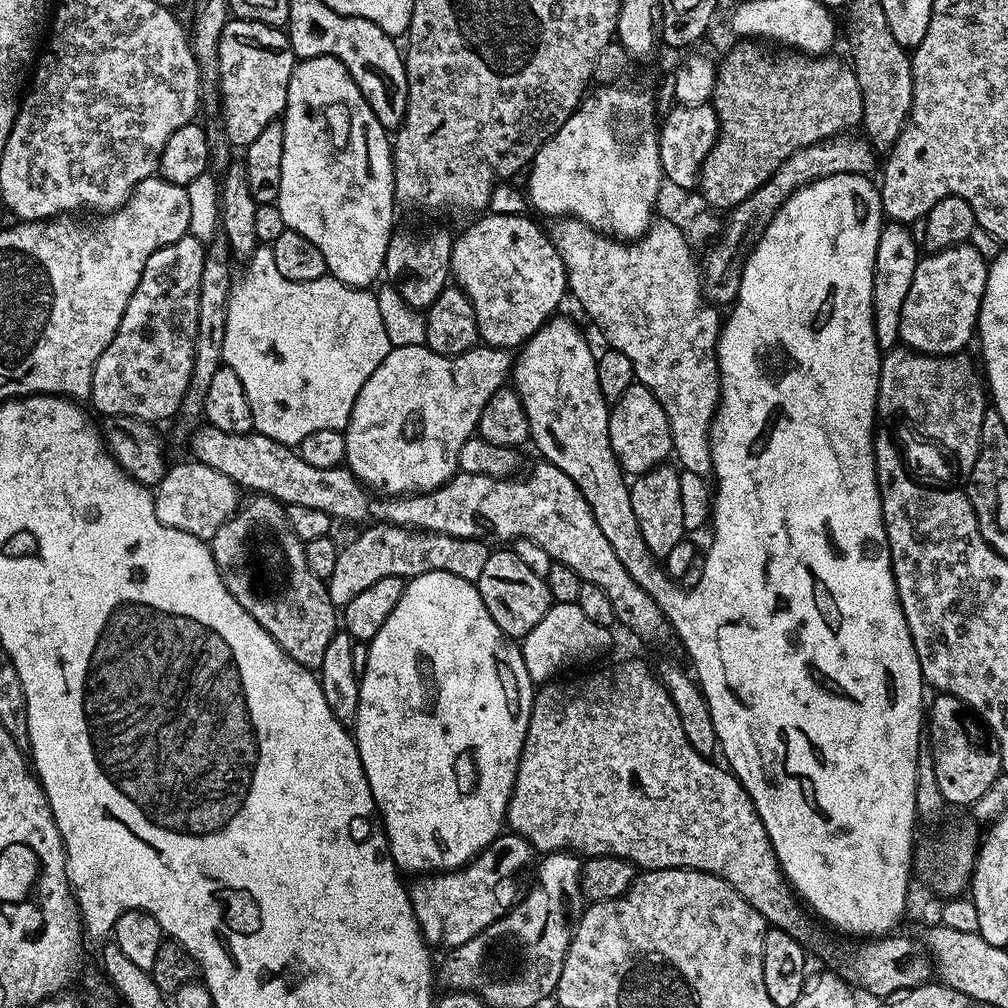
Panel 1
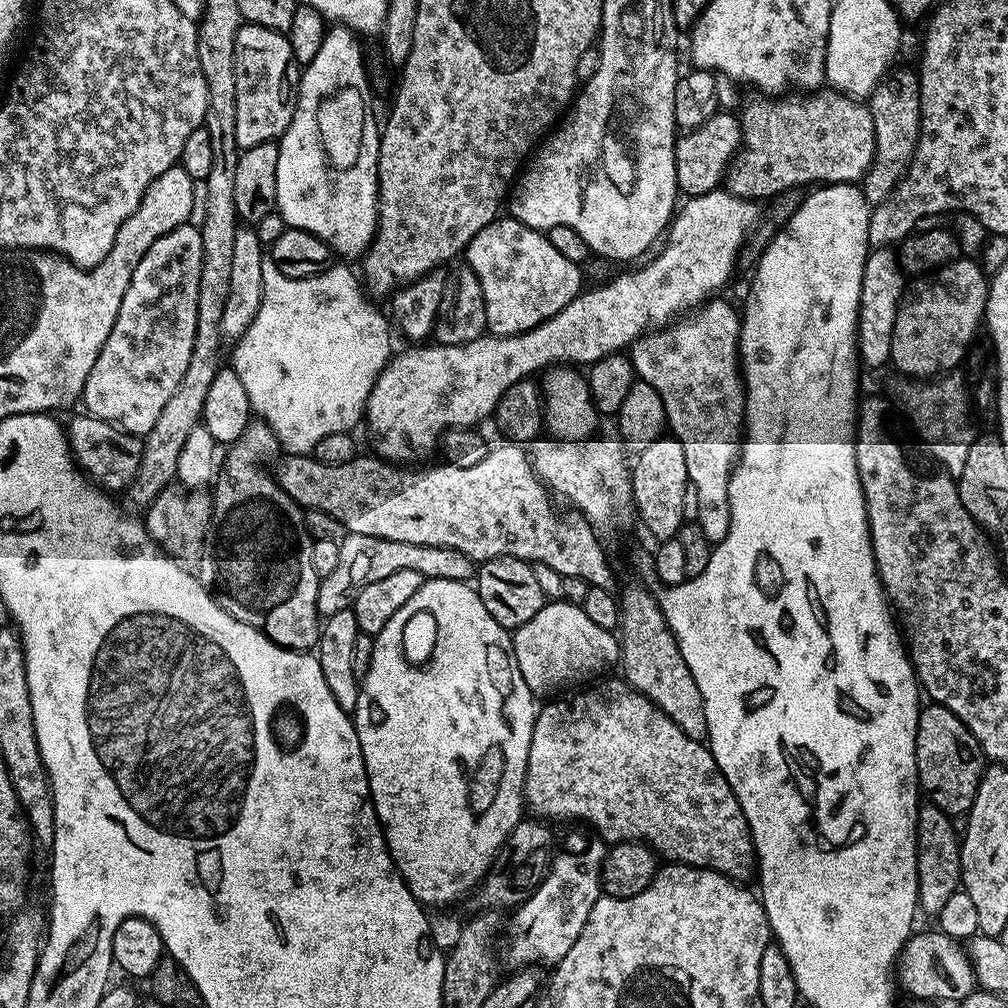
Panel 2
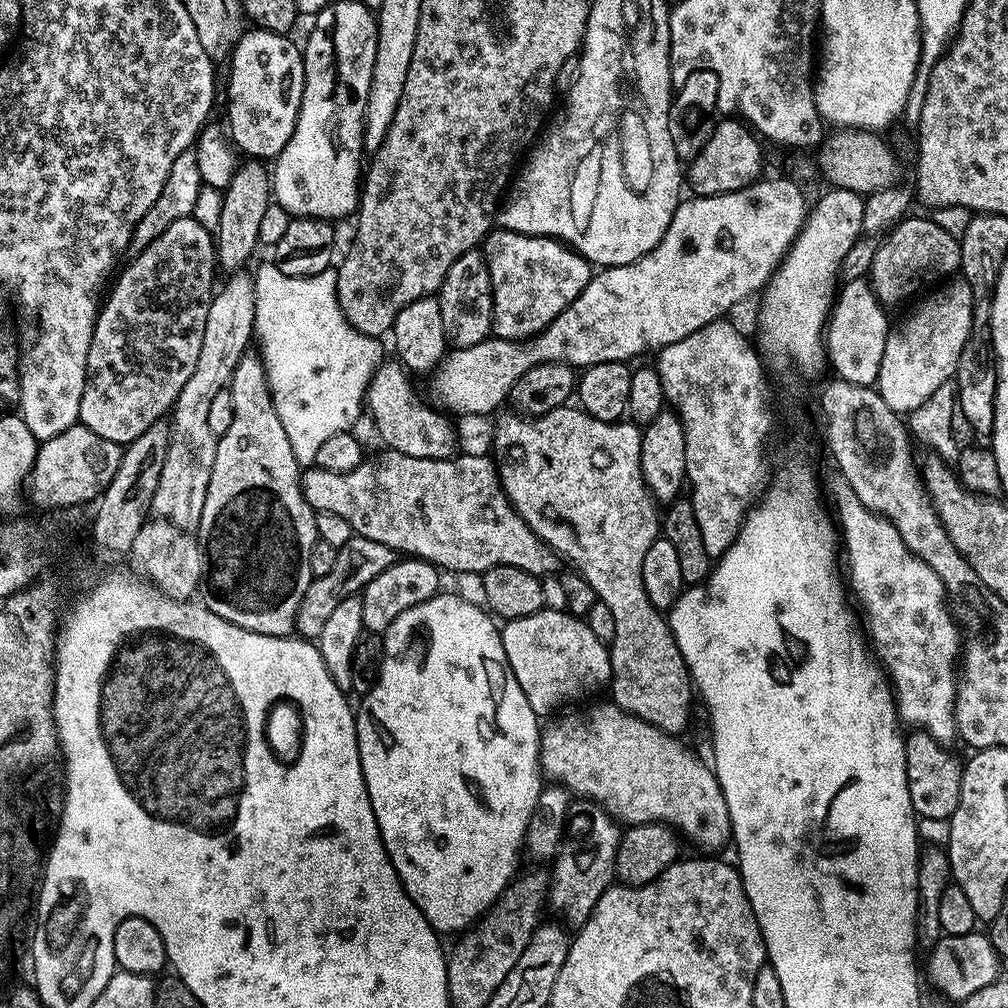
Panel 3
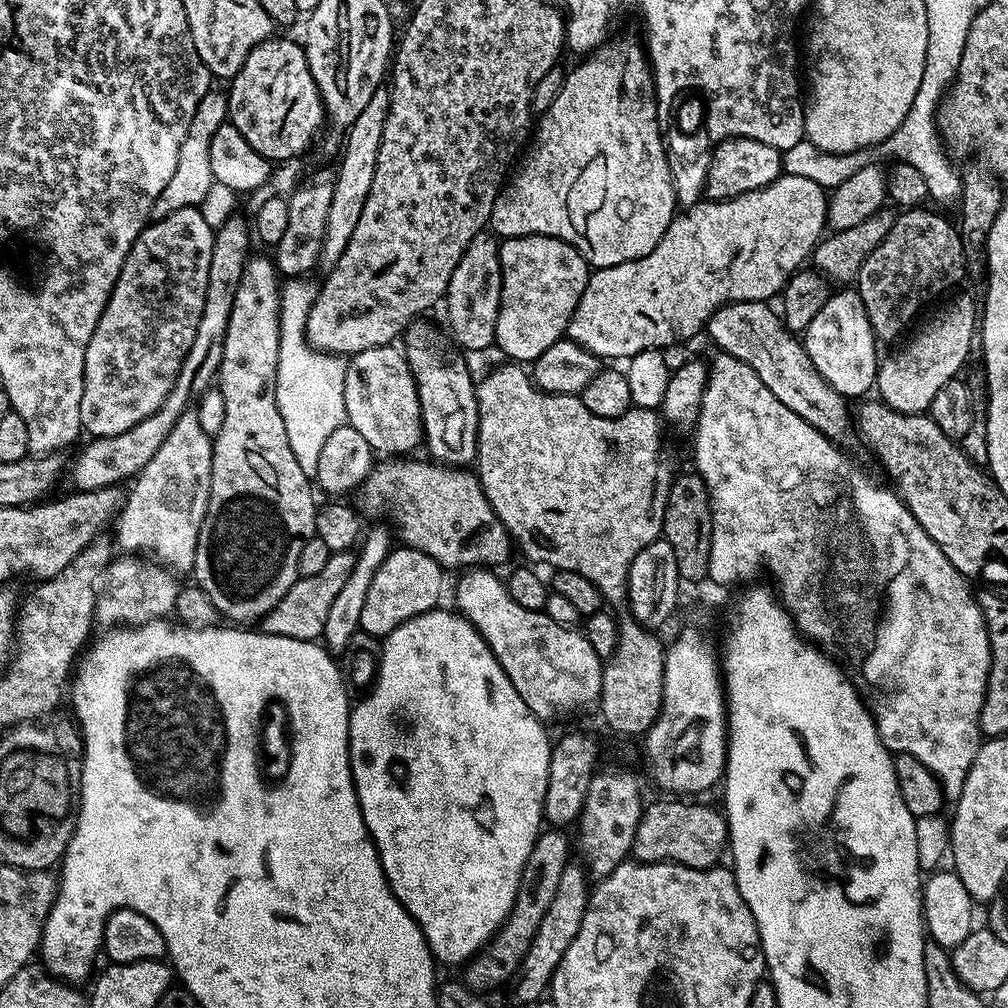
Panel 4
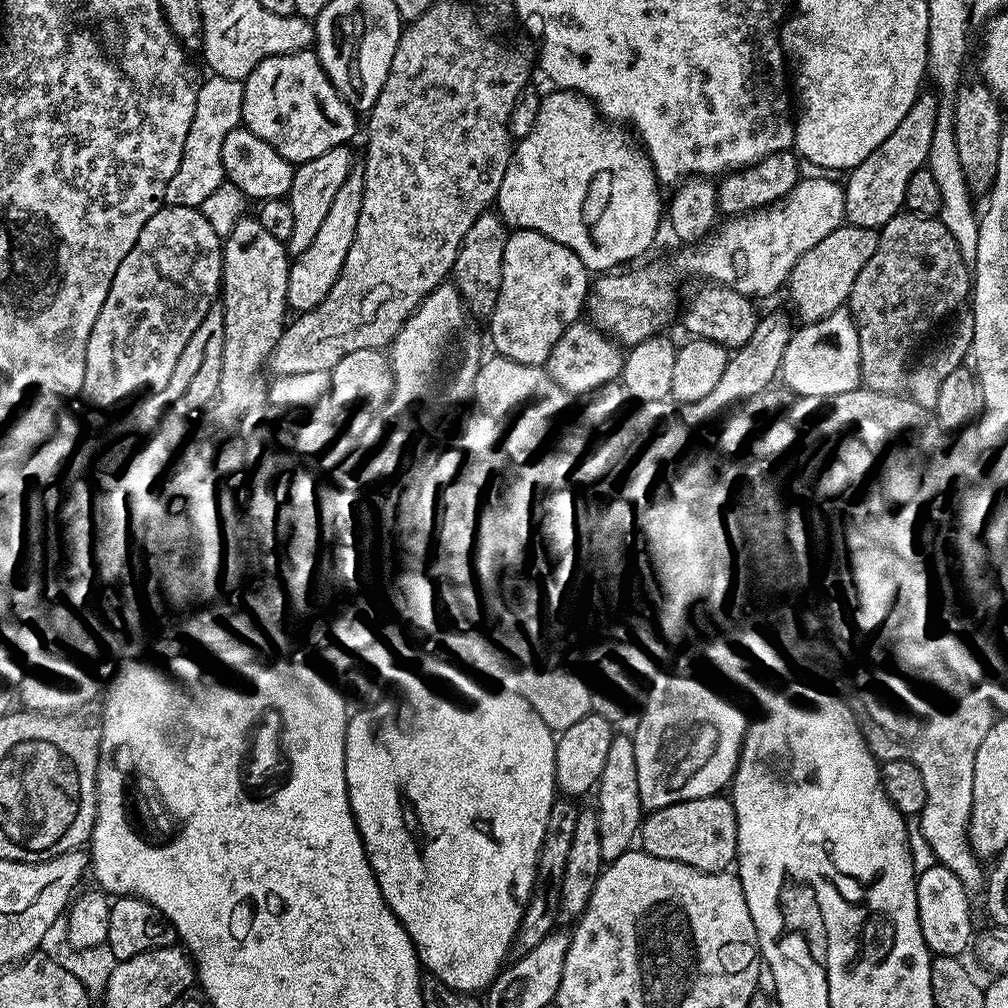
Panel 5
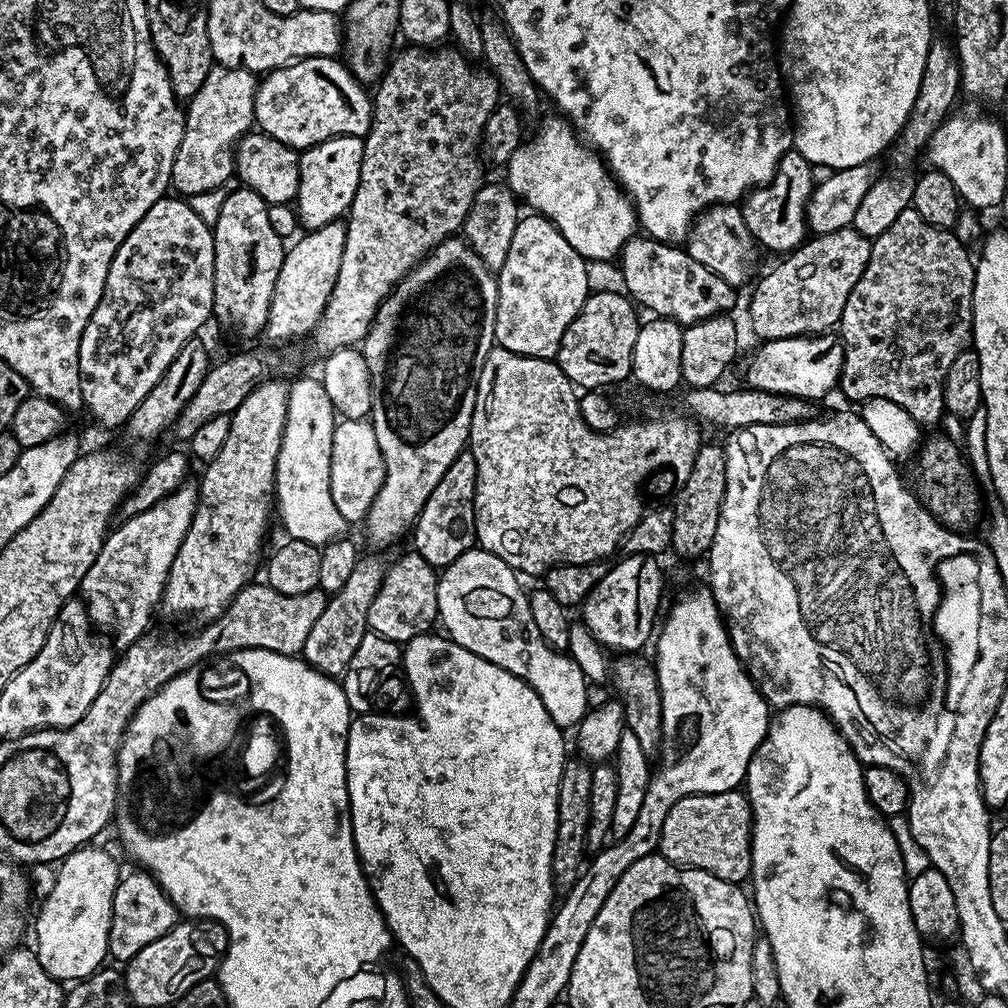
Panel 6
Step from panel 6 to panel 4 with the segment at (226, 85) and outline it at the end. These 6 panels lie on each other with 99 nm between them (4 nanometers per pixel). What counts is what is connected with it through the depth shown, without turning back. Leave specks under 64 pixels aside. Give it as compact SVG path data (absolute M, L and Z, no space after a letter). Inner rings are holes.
M221 90L208 91L198 102L198 110L194 110L194 118L190 122L190 130L186 130L186 138L182 142L182 150L178 150L178 166L174 166L174 174L170 182L166 182L166 190L158 194L158 202L154 202L152 216L159 218L174 214L174 210L195 208L202 204L206 194L213 184L212 171L210 170L210 140L228 120L228 93Z

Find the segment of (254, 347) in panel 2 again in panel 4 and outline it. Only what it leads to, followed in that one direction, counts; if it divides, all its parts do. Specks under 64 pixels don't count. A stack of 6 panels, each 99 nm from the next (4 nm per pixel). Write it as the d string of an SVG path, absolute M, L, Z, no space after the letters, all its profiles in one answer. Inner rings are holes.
M288 278L283 281L280 289L280 349L276 371L276 401L278 410L286 422L286 438L290 438L290 450L294 450L298 466L302 466L304 473L312 478L318 470L318 454L322 454L326 438L330 438L330 434L334 434L334 430L342 427L348 419L344 397L348 365L343 355L320 352L308 342L306 322L318 291L317 285L315 283L312 285L310 281L308 278Z

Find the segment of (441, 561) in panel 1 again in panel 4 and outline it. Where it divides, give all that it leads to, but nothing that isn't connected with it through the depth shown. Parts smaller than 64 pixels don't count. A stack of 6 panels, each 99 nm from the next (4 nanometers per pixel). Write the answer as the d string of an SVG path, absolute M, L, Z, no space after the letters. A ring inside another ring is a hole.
M355 551L333 552L320 573L301 576L294 582L294 586L290 586L286 598L282 598L282 602L278 602L274 610L266 613L262 621L263 631L272 636L319 641L324 634L324 623L330 605L334 603L334 598L338 598L342 586L346 586L346 578L350 578L350 570L354 570L355 562Z

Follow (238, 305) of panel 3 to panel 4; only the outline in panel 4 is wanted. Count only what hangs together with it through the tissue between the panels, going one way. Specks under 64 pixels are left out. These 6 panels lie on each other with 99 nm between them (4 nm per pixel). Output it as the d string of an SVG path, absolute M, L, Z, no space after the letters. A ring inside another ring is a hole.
M195 410L184 412L182 418L174 422L174 430L170 430L166 442L158 446L158 454L154 454L139 476L131 481L132 489L127 489L124 506L115 521L114 540L121 553L147 554L177 574L192 572L204 515L208 512L212 442L213 437L202 430Z

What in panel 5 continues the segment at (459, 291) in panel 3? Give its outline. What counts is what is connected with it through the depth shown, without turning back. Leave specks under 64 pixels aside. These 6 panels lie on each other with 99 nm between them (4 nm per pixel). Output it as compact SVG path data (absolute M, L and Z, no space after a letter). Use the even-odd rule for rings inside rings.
M489 210L466 230L466 238L460 247L454 269L454 283L464 300L464 306L477 318L491 316L494 306L498 302L500 283L502 282L502 258L506 250L506 242L510 229L502 217L495 211ZM456 276L456 277L455 277Z

